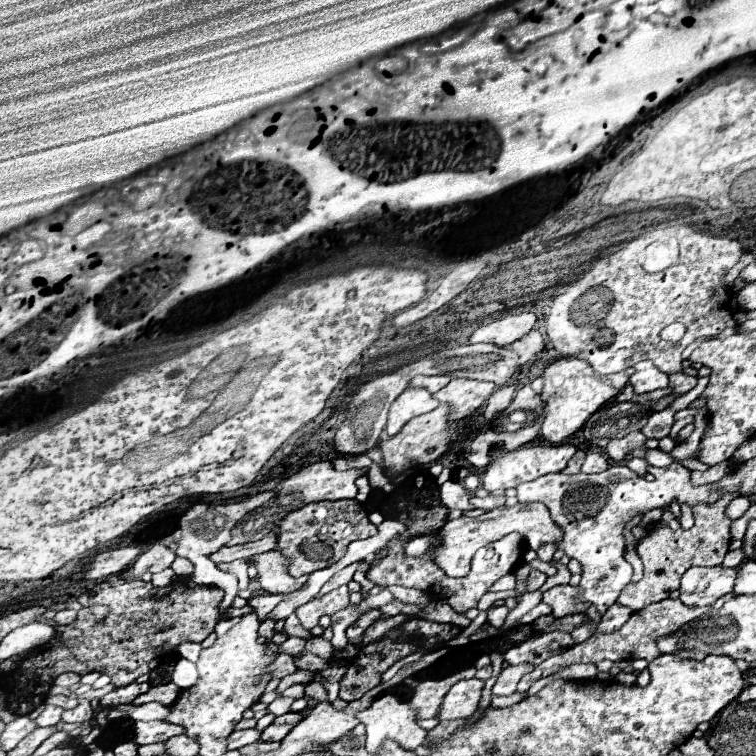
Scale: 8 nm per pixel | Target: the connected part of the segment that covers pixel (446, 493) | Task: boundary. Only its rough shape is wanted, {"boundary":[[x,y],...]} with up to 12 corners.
{"boundary":[[457,483],[441,485],[441,501],[449,509],[473,509],[469,491]]}

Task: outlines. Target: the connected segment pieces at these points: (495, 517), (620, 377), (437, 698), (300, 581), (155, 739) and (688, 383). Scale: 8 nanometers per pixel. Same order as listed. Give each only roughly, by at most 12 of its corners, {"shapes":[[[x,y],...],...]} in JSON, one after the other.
{"shapes":[[[517,503],[459,517],[407,543],[407,555],[435,549],[449,577],[465,577],[473,553],[509,533],[553,561],[563,529],[543,503]],[[579,357],[543,371],[541,435],[563,443],[629,381]],[[475,667],[419,683],[409,703],[419,719],[439,713],[443,697],[457,681],[475,677]],[[281,551],[253,557],[261,589],[287,595],[307,581],[289,575],[291,561]],[[137,721],[135,741],[165,743],[185,729],[167,721]],[[683,371],[669,375],[673,401],[697,385]]]}

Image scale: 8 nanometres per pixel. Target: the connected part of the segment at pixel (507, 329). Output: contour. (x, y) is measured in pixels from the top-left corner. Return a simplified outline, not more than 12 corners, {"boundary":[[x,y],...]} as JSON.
{"boundary":[[535,313],[505,315],[481,325],[469,343],[507,347],[535,327]]}

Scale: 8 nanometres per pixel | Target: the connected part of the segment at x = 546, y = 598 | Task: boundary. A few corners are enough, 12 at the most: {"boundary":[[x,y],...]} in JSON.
{"boundary":[[557,585],[543,593],[555,617],[585,613],[581,589]]}

